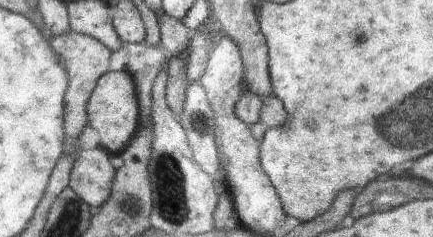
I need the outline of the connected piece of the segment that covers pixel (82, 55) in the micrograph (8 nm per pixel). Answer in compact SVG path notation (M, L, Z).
M72 32L53 37L52 48L59 56L60 64L67 68L70 86L64 95L64 118L63 118L63 157L69 155L78 146L78 137L86 128L86 107L91 92L95 90L95 84L108 72L110 51L103 44L96 42L90 37Z

